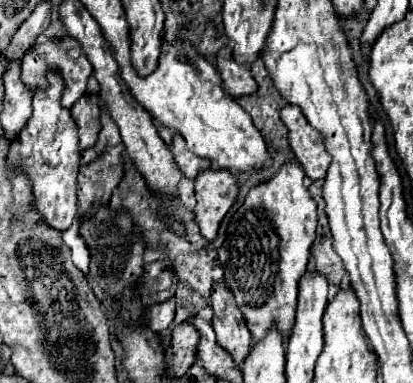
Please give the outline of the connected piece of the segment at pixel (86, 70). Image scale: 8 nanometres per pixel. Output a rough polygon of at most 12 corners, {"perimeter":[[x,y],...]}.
{"perimeter":[[52,37],[20,59],[20,79],[36,93],[46,73],[64,81],[70,109],[86,91],[92,65],[74,37]]}

